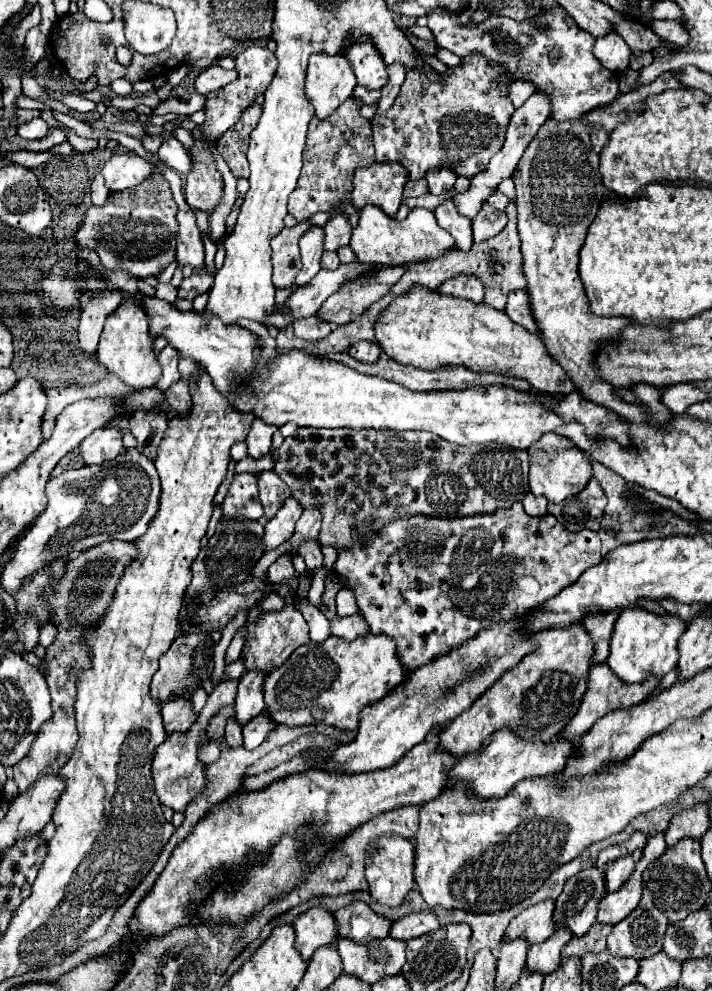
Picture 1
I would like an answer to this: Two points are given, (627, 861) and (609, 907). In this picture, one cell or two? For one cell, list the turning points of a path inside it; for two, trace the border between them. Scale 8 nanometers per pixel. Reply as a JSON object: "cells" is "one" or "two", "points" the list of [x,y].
{"cells":"two","points":[[607,893],[618,891],[624,884],[626,884],[626,882],[628,882],[630,876],[632,876],[632,874],[635,872],[635,869],[639,867]]}

